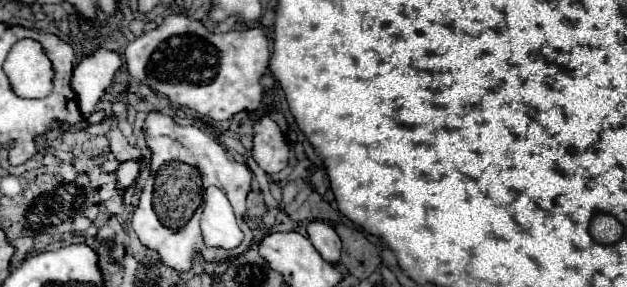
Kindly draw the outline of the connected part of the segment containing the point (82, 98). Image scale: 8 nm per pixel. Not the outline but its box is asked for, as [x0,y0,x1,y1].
[70,50,122,116]

